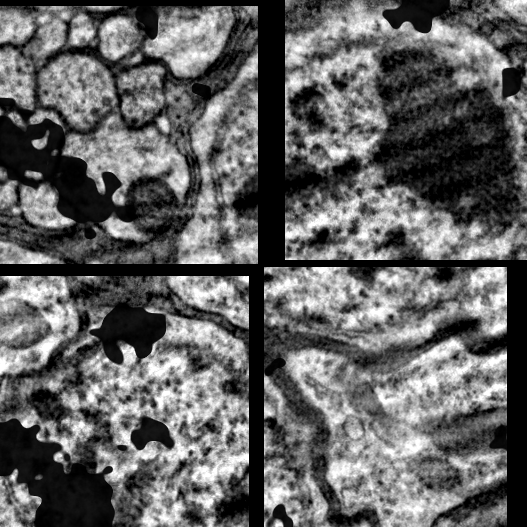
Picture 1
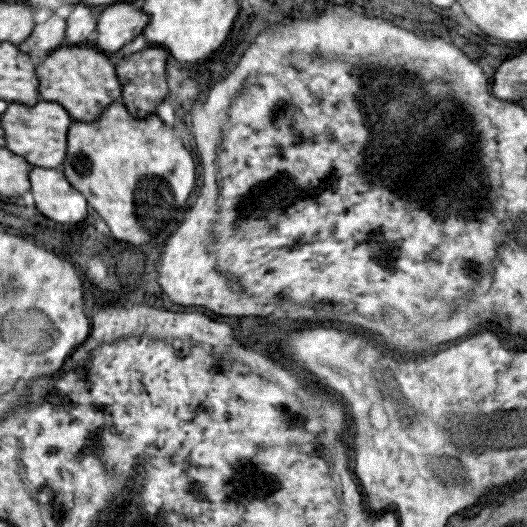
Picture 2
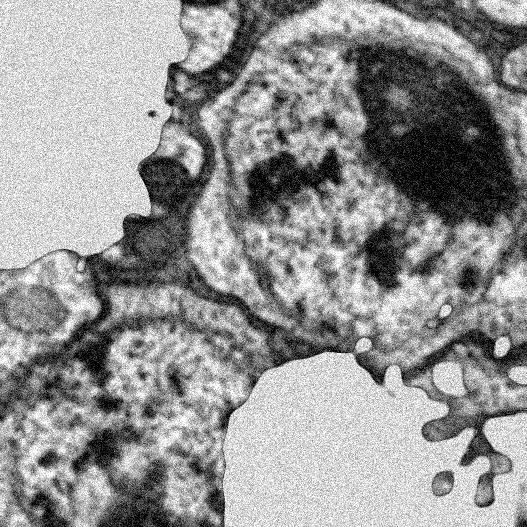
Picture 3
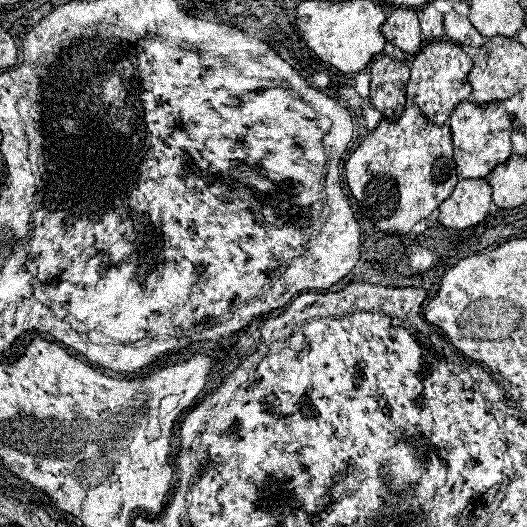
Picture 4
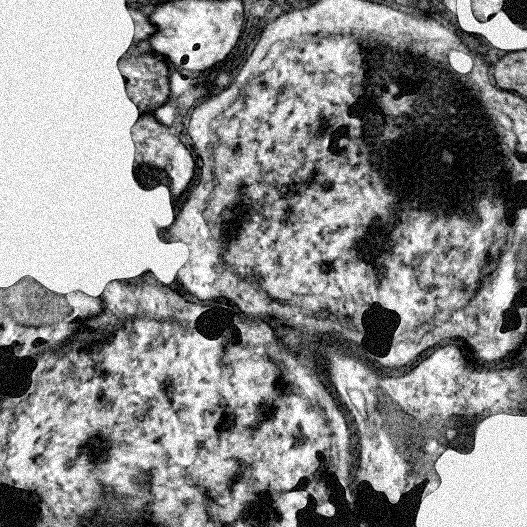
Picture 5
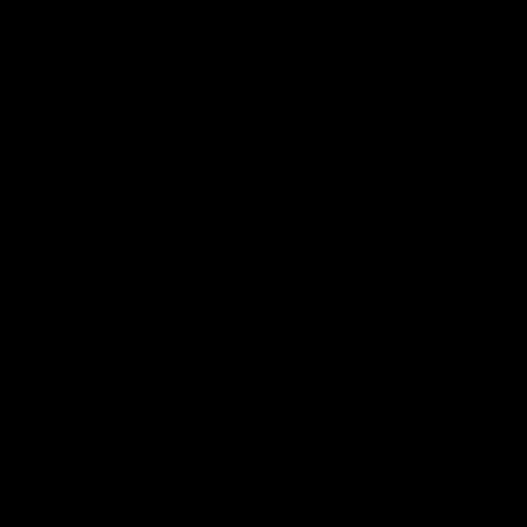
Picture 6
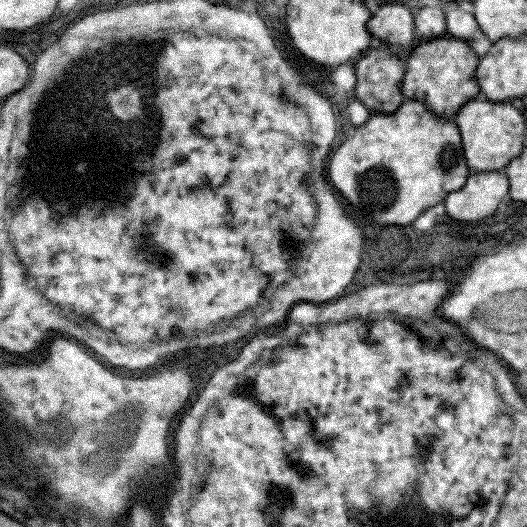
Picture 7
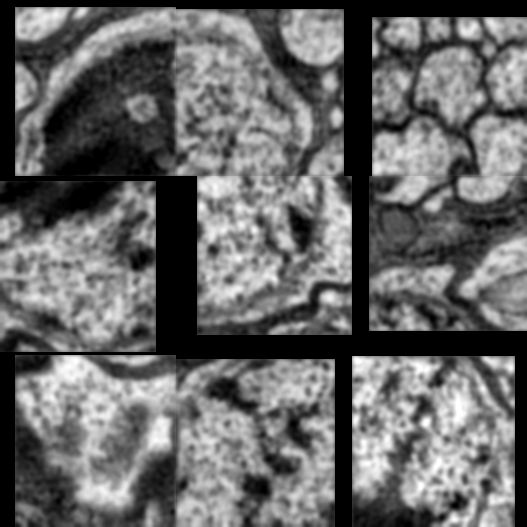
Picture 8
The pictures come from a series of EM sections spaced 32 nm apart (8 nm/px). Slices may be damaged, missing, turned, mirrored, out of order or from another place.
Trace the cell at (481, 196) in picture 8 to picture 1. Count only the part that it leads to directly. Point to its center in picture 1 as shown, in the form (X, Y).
(42, 206)

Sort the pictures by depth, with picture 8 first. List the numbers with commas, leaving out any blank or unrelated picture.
8, 7, 5, 4, 3, 2, 1

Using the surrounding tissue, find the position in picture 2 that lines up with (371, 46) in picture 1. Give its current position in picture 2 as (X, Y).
(344, 63)

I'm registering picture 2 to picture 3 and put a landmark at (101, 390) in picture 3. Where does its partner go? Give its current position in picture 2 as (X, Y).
(90, 395)

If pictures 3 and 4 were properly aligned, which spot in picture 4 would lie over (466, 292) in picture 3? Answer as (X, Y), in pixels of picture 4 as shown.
(53, 289)

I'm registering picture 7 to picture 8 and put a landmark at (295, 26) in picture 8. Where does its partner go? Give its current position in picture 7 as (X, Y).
(304, 22)

